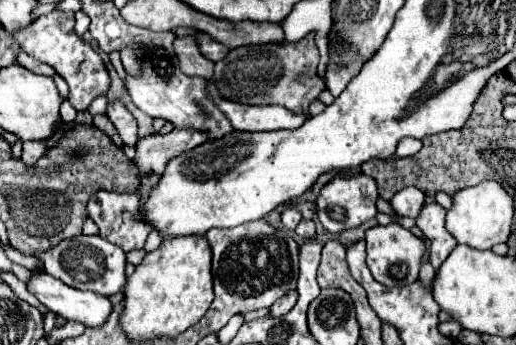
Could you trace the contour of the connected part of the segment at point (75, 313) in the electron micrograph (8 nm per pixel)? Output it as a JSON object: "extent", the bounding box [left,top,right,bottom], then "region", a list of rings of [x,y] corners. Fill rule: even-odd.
{"extent":[27,272,111,326],"region":[[[33,272],[27,280],[27,288],[57,316],[83,322],[85,326],[101,326],[111,314],[111,302],[107,296],[75,290],[57,278],[51,278],[47,272]]]}

